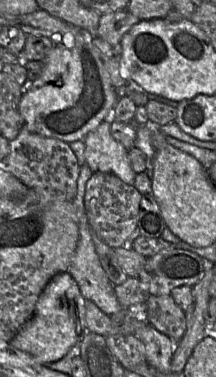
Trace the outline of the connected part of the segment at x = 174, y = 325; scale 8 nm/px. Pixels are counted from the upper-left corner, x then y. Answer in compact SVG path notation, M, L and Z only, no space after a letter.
M171 295L150 296L146 302L146 320L176 344L186 331L186 316Z

